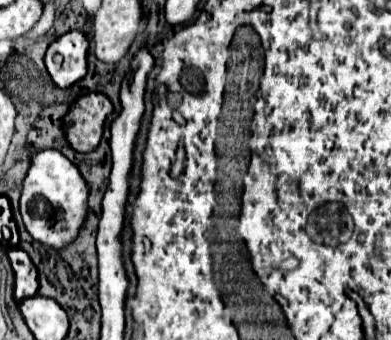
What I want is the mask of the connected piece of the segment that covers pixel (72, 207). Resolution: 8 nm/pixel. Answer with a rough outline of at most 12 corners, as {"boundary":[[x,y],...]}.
{"boundary":[[59,150],[33,156],[27,232],[51,248],[77,240],[89,184]]}

